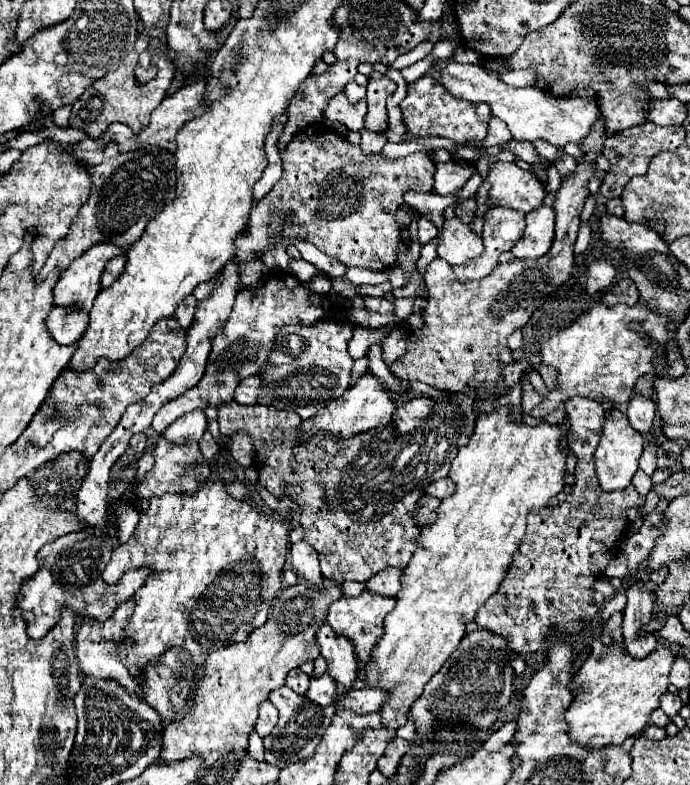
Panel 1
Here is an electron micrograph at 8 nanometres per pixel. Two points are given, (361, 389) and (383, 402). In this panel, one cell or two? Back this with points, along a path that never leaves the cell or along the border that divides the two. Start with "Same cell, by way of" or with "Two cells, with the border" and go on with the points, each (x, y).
Same cell, by way of (381, 398)

